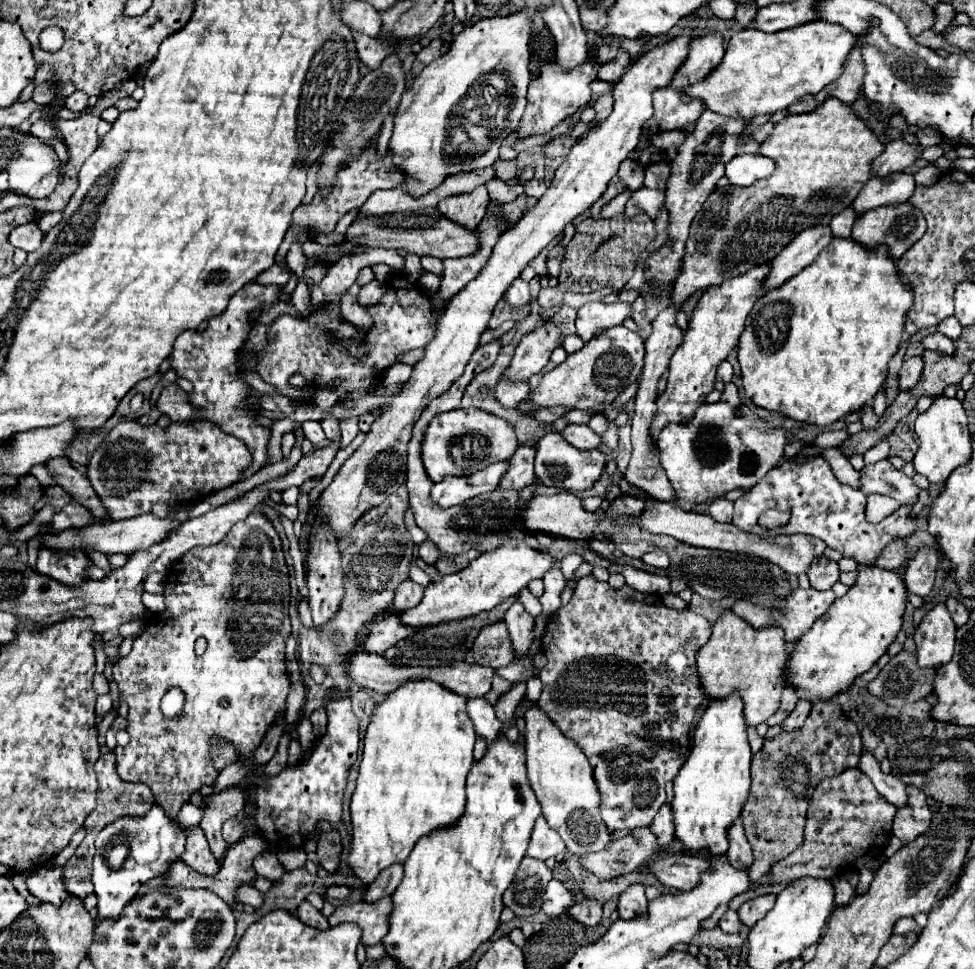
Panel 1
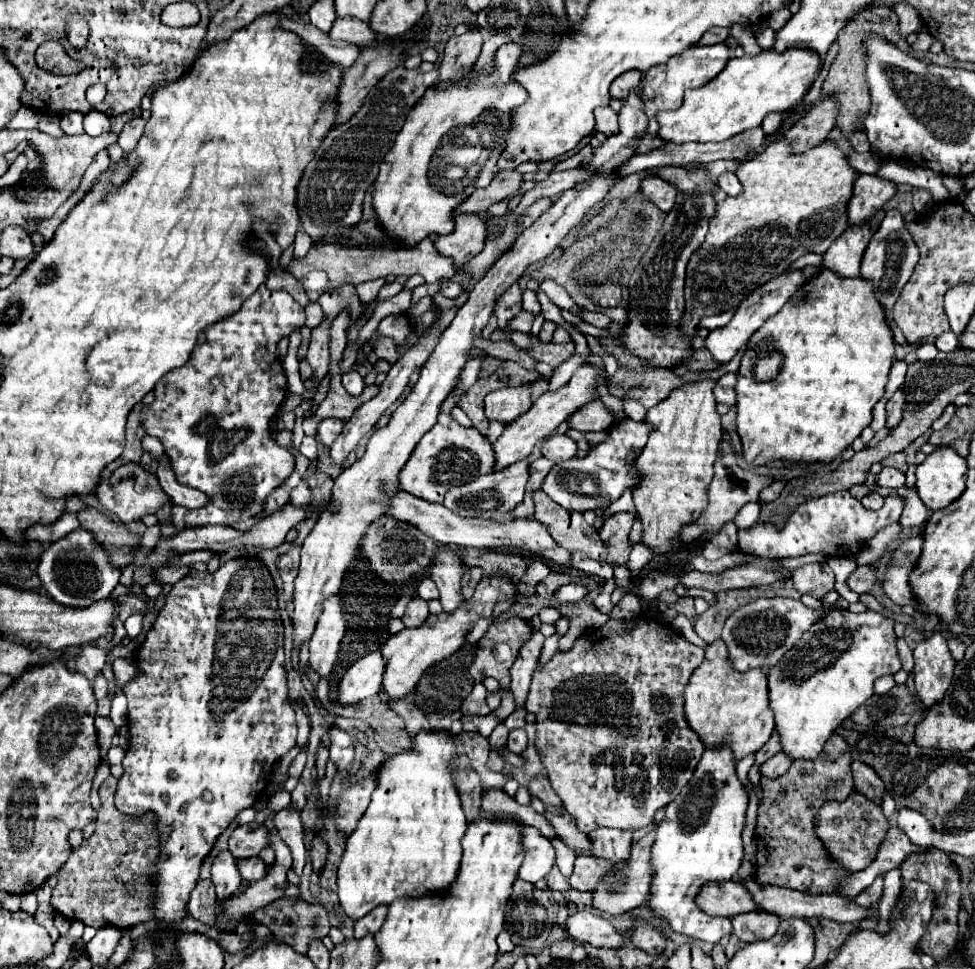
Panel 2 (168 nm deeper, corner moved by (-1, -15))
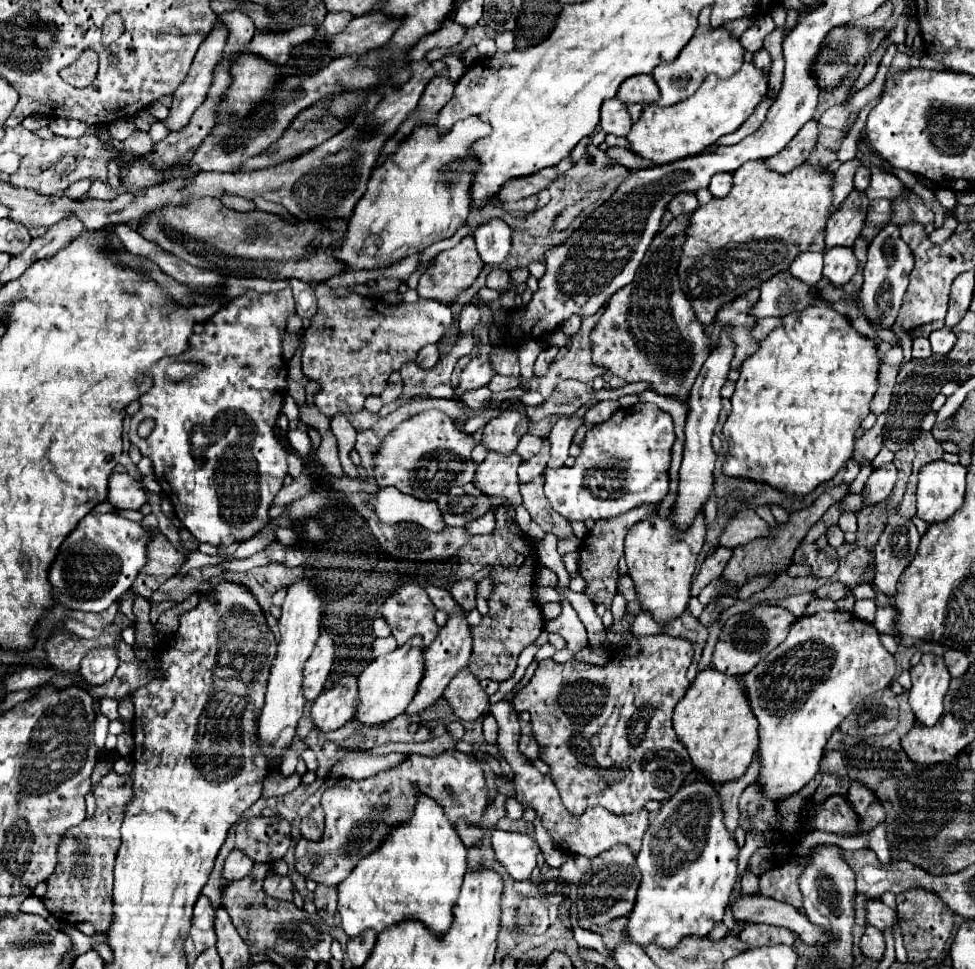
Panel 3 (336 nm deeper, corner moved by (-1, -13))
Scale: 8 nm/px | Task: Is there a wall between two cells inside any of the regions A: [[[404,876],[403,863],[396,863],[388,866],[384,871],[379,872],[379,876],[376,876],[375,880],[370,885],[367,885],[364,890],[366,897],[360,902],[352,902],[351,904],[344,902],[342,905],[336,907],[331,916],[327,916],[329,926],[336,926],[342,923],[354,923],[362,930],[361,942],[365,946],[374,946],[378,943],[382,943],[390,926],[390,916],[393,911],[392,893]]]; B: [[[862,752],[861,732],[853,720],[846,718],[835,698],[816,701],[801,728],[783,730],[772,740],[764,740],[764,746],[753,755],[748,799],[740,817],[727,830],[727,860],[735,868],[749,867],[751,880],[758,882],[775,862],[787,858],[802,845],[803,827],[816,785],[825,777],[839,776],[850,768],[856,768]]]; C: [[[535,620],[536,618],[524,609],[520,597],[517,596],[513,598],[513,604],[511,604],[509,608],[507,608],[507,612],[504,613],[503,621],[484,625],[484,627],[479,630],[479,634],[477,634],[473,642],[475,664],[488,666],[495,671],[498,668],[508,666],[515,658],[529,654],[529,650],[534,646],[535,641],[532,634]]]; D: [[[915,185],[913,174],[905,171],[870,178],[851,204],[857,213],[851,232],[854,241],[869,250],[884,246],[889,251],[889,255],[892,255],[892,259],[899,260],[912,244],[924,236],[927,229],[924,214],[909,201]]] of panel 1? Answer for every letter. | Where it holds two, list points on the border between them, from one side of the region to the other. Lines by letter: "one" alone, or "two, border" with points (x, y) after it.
A: two, border (390, 895), (383, 895), (371, 902), (364, 900)
B: two, border (740, 815), (745, 838), (752, 850), (752, 860), (748, 866)
C: two, border (503, 621), (510, 639), (516, 657)
D: two, border (908, 201), (874, 207), (857, 215)

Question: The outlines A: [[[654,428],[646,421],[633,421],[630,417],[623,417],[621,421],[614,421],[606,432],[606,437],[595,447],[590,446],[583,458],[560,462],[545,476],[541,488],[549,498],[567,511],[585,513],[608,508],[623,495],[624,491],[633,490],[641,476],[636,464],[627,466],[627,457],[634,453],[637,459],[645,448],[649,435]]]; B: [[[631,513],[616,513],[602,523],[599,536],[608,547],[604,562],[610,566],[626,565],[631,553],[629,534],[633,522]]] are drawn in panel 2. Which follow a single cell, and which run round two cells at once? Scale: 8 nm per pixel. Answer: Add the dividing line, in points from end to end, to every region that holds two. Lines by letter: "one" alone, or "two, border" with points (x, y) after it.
A: one
B: one

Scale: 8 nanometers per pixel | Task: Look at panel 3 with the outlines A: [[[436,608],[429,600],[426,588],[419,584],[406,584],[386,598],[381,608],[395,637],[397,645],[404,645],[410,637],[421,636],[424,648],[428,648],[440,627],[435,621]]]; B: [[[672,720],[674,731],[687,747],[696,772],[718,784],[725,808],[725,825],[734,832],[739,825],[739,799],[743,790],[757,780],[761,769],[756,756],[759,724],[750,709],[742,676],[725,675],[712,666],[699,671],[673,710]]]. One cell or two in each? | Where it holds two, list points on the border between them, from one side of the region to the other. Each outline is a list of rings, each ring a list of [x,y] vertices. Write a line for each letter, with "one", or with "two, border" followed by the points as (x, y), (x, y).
A: one
B: two, border (755, 756), (737, 778), (732, 778), (718, 784)

